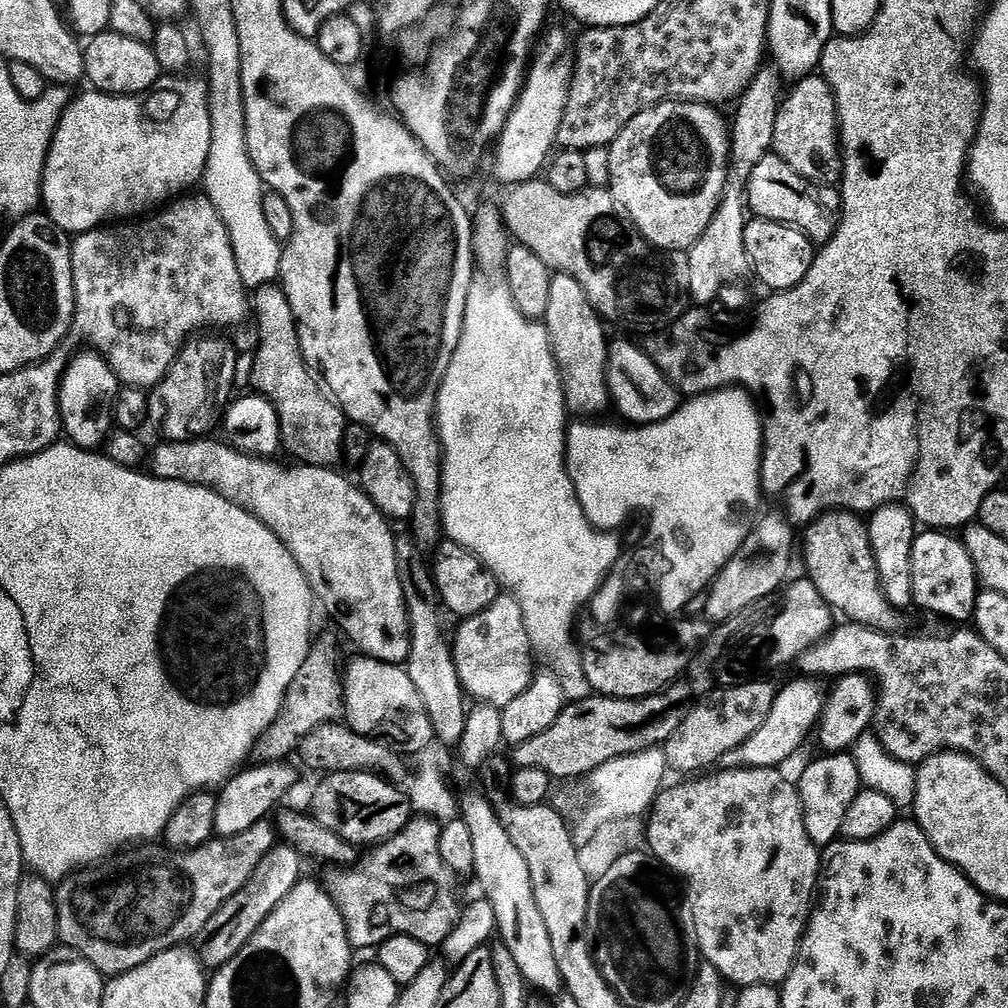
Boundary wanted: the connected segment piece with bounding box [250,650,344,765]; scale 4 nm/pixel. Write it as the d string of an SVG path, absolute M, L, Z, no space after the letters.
M313 650L308 653L306 662L302 662L302 670L298 670L294 682L290 682L280 713L260 735L258 742L254 742L251 763L278 764L287 761L288 755L299 749L302 738L306 738L310 730L318 730L318 726L323 724L337 723L343 715L344 681L341 669L336 669L330 653Z

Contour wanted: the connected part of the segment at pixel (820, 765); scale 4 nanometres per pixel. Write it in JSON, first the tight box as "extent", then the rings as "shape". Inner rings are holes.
{"extent":[798,754,862,850],"shape":[[[848,754],[832,755],[836,756],[824,756],[814,761],[798,779],[806,834],[810,842],[814,842],[821,850],[841,839],[840,831],[846,819],[846,810],[850,810],[850,802],[854,802],[854,798],[862,791],[855,759]]]}

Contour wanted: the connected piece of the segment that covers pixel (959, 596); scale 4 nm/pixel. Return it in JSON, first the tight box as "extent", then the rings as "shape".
{"extent":[912,530,982,621],"shape":[[[924,530],[918,536],[918,551],[912,557],[914,574],[914,604],[918,609],[925,608],[936,616],[945,616],[948,620],[971,621],[976,614],[976,597],[982,585],[976,579],[976,567],[966,550],[963,539],[954,537],[944,530]]]}

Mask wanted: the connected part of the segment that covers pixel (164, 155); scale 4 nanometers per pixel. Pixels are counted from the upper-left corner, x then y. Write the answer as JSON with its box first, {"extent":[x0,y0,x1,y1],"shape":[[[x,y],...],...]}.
{"extent":[42,80,212,232],"shape":[[[184,80],[180,89],[163,88],[143,98],[107,96],[105,92],[87,90],[69,103],[44,163],[42,189],[43,211],[63,232],[91,232],[113,222],[128,222],[143,217],[203,181],[210,157],[212,133],[207,87],[201,81],[199,84],[196,80]]]}

